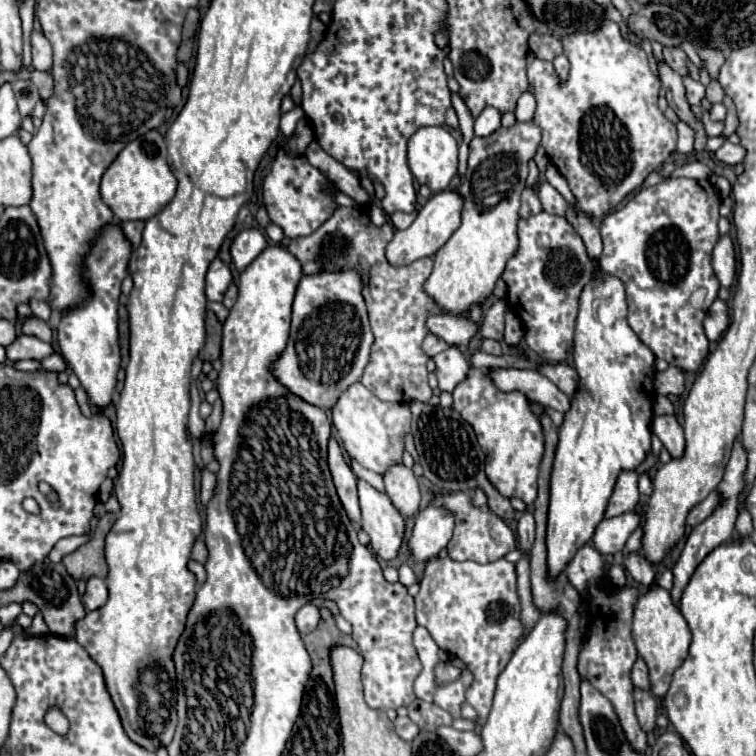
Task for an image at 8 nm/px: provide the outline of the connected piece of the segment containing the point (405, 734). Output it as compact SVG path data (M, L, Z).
M397 717L393 725L395 725L395 733L405 741L413 741L413 737L419 733L419 727L409 717Z

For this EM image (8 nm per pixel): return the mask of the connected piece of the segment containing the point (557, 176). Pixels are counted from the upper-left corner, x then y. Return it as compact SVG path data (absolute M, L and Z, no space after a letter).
M547 165L547 173L545 173L545 177L547 177L547 181L549 181L549 183L551 183L551 185L565 197L565 201L567 201L569 207L575 207L575 205L577 205L577 201L575 201L575 197L573 197L573 193L571 193L567 181L563 179L563 175L561 175L553 165Z

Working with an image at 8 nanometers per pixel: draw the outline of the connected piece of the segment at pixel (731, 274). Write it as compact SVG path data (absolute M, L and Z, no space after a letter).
M723 235L717 245L713 247L713 255L711 255L711 263L713 263L713 271L719 280L720 285L725 289L729 289L735 281L735 269L737 269L737 259L735 259L735 247L729 235Z

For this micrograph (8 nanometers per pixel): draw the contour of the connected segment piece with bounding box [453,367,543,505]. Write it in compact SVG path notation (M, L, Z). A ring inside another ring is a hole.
M471 367L467 377L453 391L453 409L471 423L477 441L485 451L485 473L503 497L519 497L531 505L537 497L537 473L543 457L543 427L531 413L529 401L521 391L501 391L483 371Z

